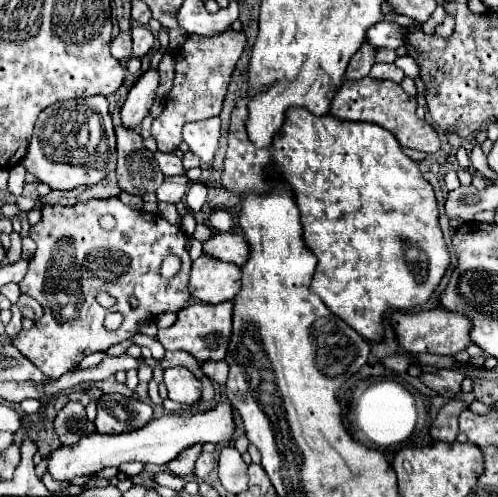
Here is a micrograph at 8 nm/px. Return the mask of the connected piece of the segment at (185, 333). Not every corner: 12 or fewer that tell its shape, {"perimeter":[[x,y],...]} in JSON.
{"perimeter":[[232,302],[190,304],[158,330],[166,350],[224,360]]}

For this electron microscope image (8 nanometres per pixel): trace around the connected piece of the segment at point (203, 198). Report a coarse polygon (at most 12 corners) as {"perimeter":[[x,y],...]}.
{"perimeter":[[201,181],[193,182],[187,206],[198,212],[207,202],[208,190]]}

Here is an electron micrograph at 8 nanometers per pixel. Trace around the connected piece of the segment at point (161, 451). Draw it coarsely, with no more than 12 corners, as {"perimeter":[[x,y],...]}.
{"perimeter":[[234,408],[168,414],[132,434],[90,434],[48,456],[56,480],[164,466],[234,436]]}

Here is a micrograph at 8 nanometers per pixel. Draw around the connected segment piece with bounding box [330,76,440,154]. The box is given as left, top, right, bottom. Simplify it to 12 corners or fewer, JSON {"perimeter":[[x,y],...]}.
{"perimeter":[[344,80],[330,114],[436,152],[436,130],[392,80]]}

